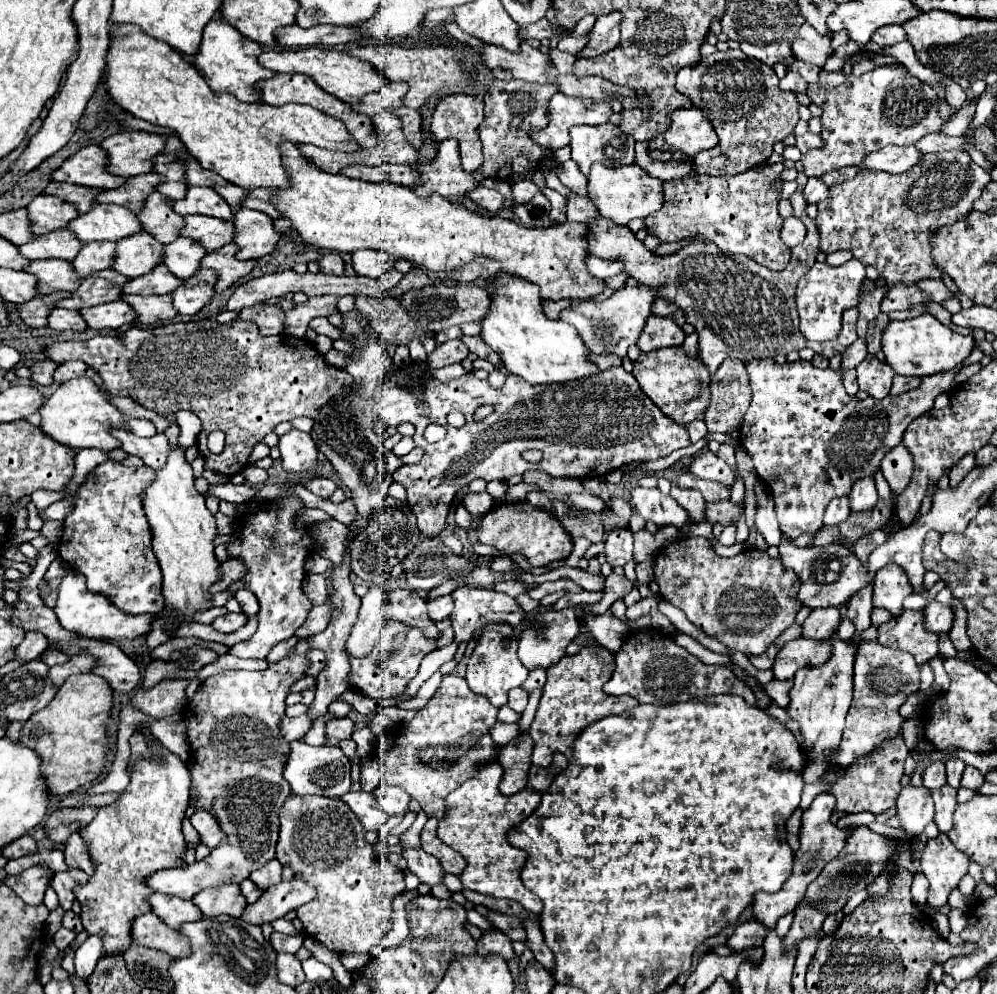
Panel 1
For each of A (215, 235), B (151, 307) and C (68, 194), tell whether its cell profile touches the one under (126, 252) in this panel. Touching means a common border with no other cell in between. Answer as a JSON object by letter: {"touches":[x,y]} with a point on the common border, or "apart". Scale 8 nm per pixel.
{"A":"apart","B":"apart","C":"apart"}

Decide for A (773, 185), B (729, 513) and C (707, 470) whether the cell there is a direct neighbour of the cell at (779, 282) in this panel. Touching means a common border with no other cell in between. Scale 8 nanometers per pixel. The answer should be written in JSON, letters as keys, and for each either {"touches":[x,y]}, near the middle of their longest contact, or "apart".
{"A":{"touches":[745,255]},"B":"apart","C":"apart"}

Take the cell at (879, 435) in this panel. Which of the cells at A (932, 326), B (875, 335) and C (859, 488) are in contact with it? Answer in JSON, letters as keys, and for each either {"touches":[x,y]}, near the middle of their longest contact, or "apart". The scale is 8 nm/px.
{"A":{"touches":[942,371]},"B":{"touches":[865,348]},"C":{"touches":[857,481]}}

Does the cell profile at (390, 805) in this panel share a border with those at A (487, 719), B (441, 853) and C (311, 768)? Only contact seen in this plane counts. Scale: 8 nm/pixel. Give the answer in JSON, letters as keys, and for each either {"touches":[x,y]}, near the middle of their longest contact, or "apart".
{"A":{"touches":[398,786]},"B":"apart","C":"apart"}

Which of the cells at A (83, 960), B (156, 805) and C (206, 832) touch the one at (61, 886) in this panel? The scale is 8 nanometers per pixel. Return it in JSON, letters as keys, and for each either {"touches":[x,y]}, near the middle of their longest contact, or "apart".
{"A":"apart","B":{"touches":[77,885]},"C":"apart"}

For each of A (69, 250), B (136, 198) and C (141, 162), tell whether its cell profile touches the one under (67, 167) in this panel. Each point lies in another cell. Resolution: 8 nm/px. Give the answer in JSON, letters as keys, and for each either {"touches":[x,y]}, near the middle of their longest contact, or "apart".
{"A":"apart","B":{"touches":[115,187]},"C":{"touches":[106,163]}}

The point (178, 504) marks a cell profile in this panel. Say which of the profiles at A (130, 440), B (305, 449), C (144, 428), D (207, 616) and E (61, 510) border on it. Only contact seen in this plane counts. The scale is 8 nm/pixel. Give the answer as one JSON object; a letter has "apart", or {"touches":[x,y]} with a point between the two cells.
{"A":{"touches":[165,459]},"B":"apart","C":"apart","D":{"touches":[199,610]},"E":"apart"}

